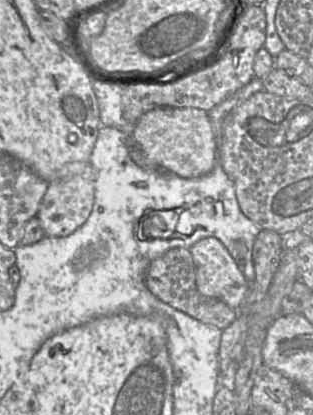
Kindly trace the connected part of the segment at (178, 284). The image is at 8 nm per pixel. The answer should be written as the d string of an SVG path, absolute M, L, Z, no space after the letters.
M175 247L154 259L147 269L145 283L149 291L164 303L221 330L227 328L238 315L237 310L224 302L204 296L198 291L193 257L187 248Z

